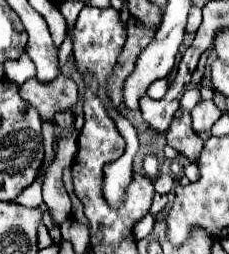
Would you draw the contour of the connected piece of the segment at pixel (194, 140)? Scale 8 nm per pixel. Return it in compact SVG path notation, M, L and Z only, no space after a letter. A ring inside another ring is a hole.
M177 109L171 127L167 129L167 145L177 149L191 163L195 163L203 151L203 139L193 131L187 109Z

